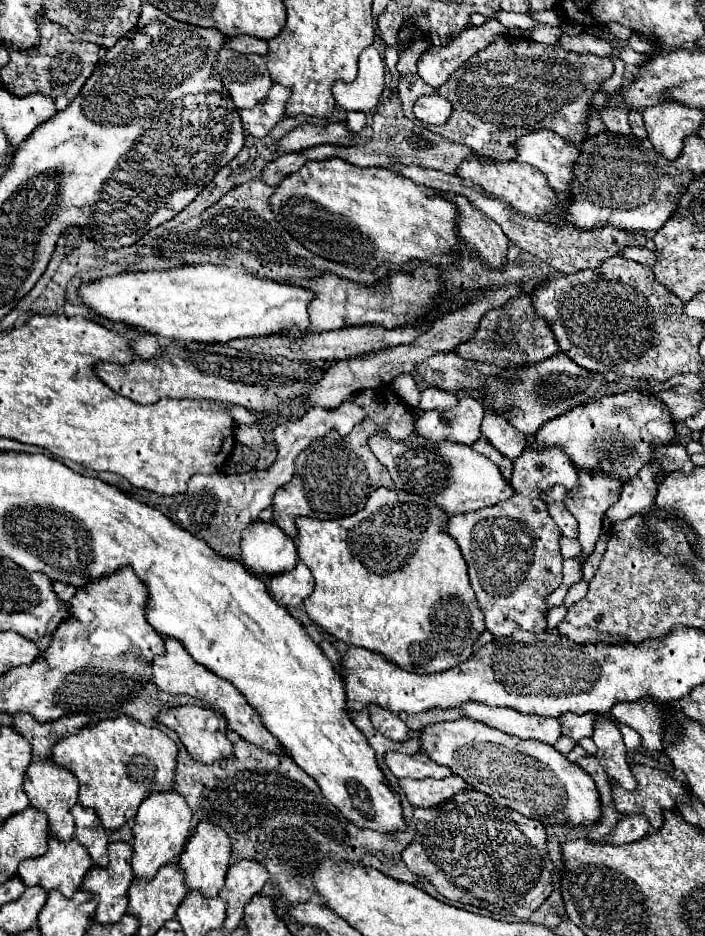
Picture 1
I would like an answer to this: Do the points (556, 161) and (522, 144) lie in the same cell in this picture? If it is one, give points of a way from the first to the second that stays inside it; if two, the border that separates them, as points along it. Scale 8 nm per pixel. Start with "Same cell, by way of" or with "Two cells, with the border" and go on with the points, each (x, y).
Same cell, by way of (551, 152)

